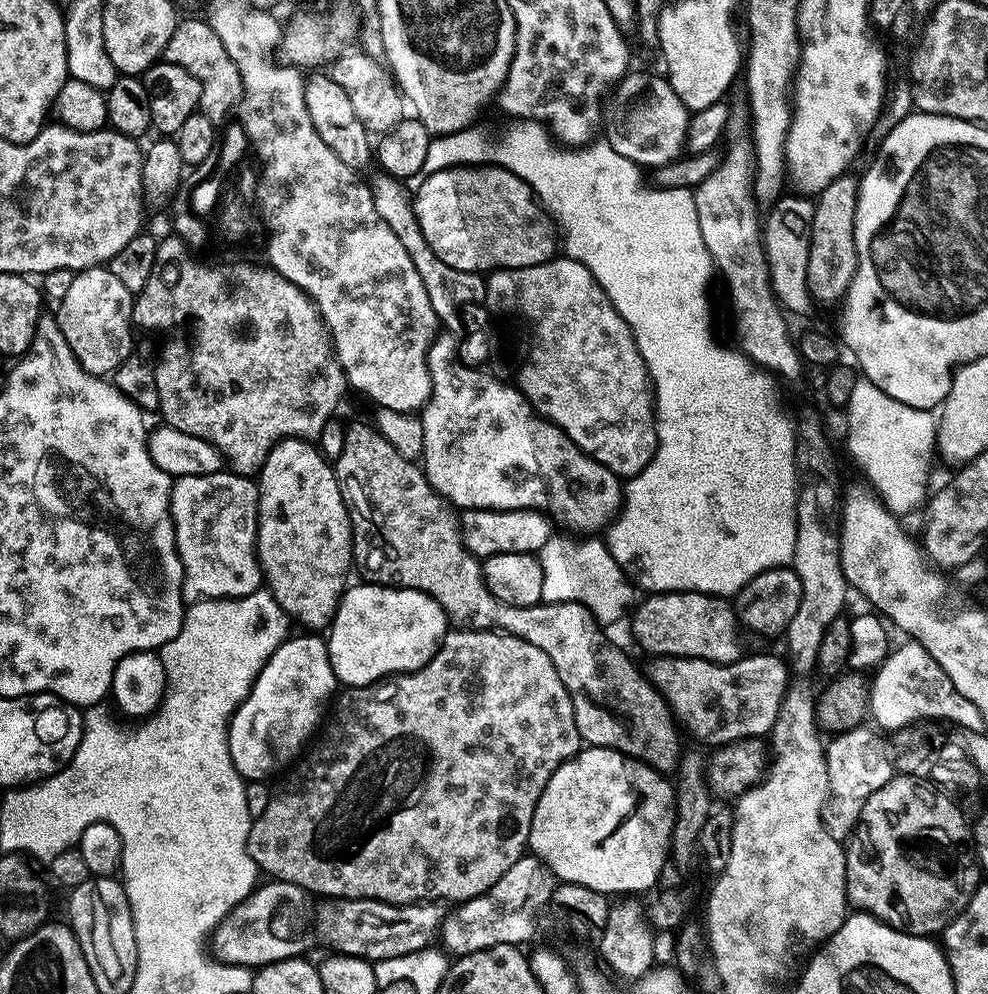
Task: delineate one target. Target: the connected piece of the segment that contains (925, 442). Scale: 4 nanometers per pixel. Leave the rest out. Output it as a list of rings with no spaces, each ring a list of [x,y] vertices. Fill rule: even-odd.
[[[863,378],[857,379],[856,381],[856,385],[854,386],[854,391],[852,391],[852,393],[850,393],[850,398],[848,399],[848,403],[846,405],[846,411],[848,411],[848,435],[846,435],[846,441],[848,443],[851,444],[852,446],[852,453],[853,456],[856,456],[856,459],[860,462],[860,464],[863,465],[863,469],[862,469],[862,474],[863,474],[863,479],[865,481],[869,481],[870,483],[872,483],[872,485],[870,485],[871,491],[873,493],[875,493],[875,495],[877,497],[879,497],[879,499],[882,501],[883,505],[885,508],[888,509],[889,512],[893,513],[893,514],[901,514],[900,512],[912,512],[915,510],[916,507],[921,505],[923,505],[925,503],[925,501],[927,501],[929,499],[930,496],[930,487],[928,488],[928,475],[931,474],[932,472],[932,456],[933,456],[933,460],[934,460],[934,453],[936,452],[936,421],[937,421],[937,417],[935,415],[933,415],[933,413],[931,411],[929,411],[929,409],[927,408],[915,408],[914,406],[906,406],[906,402],[898,402],[898,398],[890,398],[890,394],[886,394],[885,392],[883,392],[882,390],[878,390],[878,386],[874,386],[874,382],[870,382],[869,380],[865,380]]]

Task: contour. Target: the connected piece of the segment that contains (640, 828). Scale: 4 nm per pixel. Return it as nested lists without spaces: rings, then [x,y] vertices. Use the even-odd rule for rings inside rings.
[[[591,746],[581,747],[576,755],[570,757],[546,782],[546,790],[542,790],[542,798],[538,798],[538,806],[534,806],[534,818],[530,822],[530,834],[528,835],[528,848],[531,855],[537,856],[543,864],[552,871],[557,881],[566,884],[577,884],[578,886],[590,886],[590,890],[598,890],[605,894],[620,892],[616,894],[640,894],[647,888],[657,887],[656,879],[664,868],[664,863],[669,863],[670,849],[672,847],[672,831],[676,821],[676,790],[673,781],[665,773],[657,772],[648,764],[640,760],[630,758],[613,748],[593,748]]]

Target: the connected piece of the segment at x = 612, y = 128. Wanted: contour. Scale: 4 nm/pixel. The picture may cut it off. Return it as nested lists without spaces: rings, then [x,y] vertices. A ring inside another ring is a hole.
[[[632,70],[620,77],[603,101],[602,136],[610,146],[614,146],[614,150],[618,150],[618,154],[622,154],[622,158],[630,158],[645,169],[654,170],[666,162],[677,159],[685,149],[689,115],[688,107],[682,102],[682,98],[678,98],[678,94],[674,94],[663,75],[651,76],[648,72]]]

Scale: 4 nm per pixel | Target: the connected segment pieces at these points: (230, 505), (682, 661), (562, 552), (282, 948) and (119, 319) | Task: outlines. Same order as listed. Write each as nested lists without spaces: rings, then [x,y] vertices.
[[[223,470],[201,476],[181,476],[172,485],[172,525],[176,549],[182,562],[182,594],[185,605],[200,600],[233,600],[261,591],[262,573],[256,559],[256,503],[260,493],[257,481]]]
[[[658,656],[651,661],[653,664],[648,670],[646,668],[646,676],[685,733],[688,731],[704,744],[721,746],[752,737],[764,738],[771,733],[780,704],[784,701],[784,693],[790,687],[789,665],[781,660],[776,656],[748,656],[745,660],[744,657],[736,659],[733,664],[715,664],[689,656]]]
[[[553,534],[538,554],[542,566],[543,603],[578,602],[590,610],[590,614],[601,626],[609,626],[615,620],[622,619],[624,611],[626,616],[633,603],[634,585],[618,566],[618,562],[614,562],[607,543],[600,538],[584,538],[581,544],[575,544],[567,540],[572,538],[560,535],[564,534]]]
[[[285,880],[264,883],[251,892],[237,908],[231,908],[210,934],[211,955],[220,963],[239,964],[242,968],[255,970],[303,953],[308,936],[310,940],[309,893]]]
[[[101,266],[98,268],[87,268],[84,272],[77,272],[74,282],[70,282],[66,298],[62,298],[55,305],[54,315],[58,326],[62,330],[62,338],[66,338],[70,350],[76,355],[80,365],[90,374],[107,377],[109,374],[115,373],[116,367],[127,356],[133,355],[133,299],[133,292],[126,290],[126,286],[122,286],[122,282],[118,282],[118,278],[114,278],[114,274],[110,274],[107,266]]]

